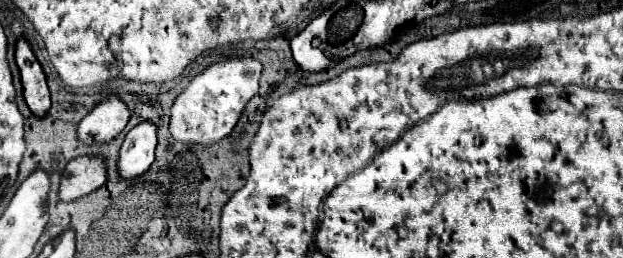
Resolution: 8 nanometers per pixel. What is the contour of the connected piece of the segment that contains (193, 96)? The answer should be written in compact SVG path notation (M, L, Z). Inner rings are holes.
M231 57L209 65L197 73L171 107L169 131L179 141L213 145L227 137L237 125L247 101L257 93L261 63L255 57Z

